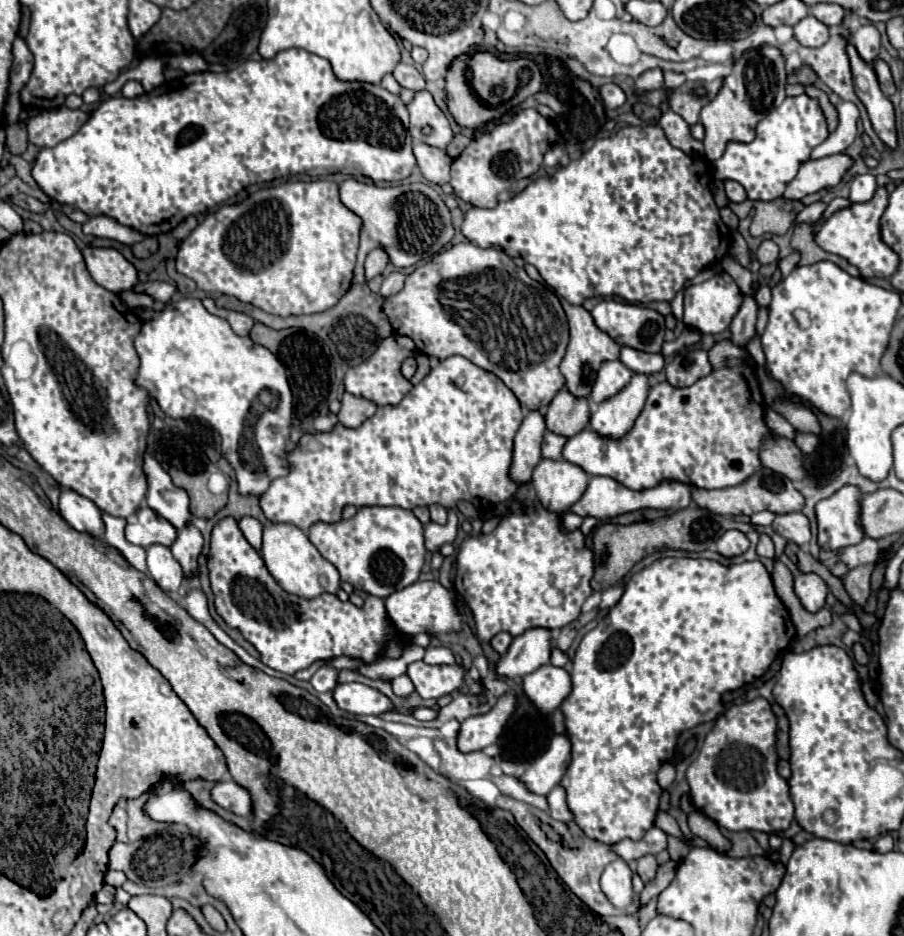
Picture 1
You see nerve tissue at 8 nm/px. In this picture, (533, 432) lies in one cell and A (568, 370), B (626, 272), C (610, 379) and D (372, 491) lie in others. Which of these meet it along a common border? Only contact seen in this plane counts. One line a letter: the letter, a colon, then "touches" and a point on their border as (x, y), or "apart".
A: apart
B: apart
C: apart
D: touches (512, 451)

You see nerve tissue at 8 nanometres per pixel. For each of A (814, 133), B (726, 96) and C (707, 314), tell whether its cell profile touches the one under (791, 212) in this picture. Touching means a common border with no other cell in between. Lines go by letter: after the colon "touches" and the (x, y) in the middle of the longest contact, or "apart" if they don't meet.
A: touches (768, 200)
B: apart
C: apart

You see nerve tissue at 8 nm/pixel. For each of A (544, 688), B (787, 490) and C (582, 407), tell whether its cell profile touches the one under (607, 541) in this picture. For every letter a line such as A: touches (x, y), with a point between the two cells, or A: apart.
A: apart
B: touches (715, 512)
C: apart

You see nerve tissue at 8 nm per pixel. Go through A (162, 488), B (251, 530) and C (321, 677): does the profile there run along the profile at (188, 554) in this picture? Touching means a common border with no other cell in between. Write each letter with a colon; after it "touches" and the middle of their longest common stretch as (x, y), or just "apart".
A: touches (185, 526)
B: apart
C: apart

